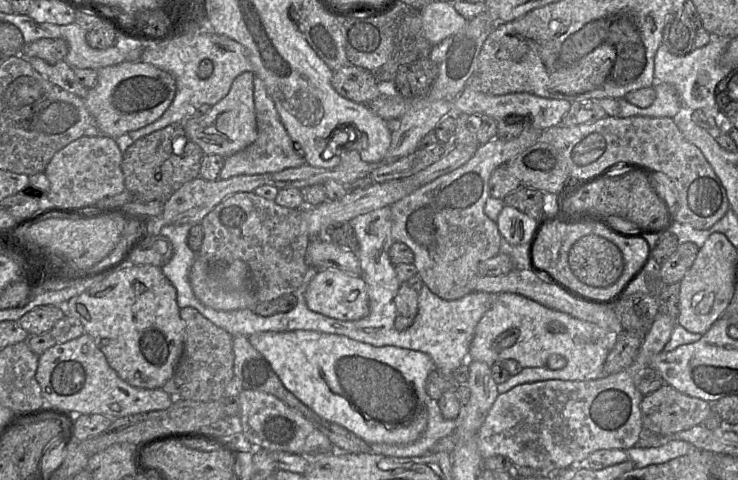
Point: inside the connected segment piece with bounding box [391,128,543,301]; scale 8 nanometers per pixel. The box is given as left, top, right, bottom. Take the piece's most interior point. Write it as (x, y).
(443, 223)

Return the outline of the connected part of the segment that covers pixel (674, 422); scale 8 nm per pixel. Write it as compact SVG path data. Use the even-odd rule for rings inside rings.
M664 383L641 400L643 428L660 436L673 437L703 423L711 412L711 404Z

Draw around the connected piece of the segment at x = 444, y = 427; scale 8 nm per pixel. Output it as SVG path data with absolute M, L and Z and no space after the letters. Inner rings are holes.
M429 400L428 421L425 432L414 443L414 446L422 447L422 452L431 453L431 449L442 438L450 436L456 429L455 420L447 420L442 416L436 400Z

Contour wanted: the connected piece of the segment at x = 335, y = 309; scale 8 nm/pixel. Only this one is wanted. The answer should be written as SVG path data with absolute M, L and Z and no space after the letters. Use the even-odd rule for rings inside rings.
M339 270L317 271L309 282L304 297L310 310L329 318L342 321L357 321L369 314L369 297L367 285L363 278Z

